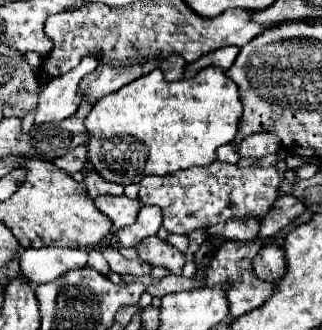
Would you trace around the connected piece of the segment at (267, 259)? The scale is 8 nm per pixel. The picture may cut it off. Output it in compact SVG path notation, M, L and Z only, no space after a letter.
M266 246L262 248L256 256L254 256L254 272L258 278L262 280L268 280L268 282L276 282L280 280L284 274L286 274L286 268L288 268L288 262L286 262L286 254L280 246Z

